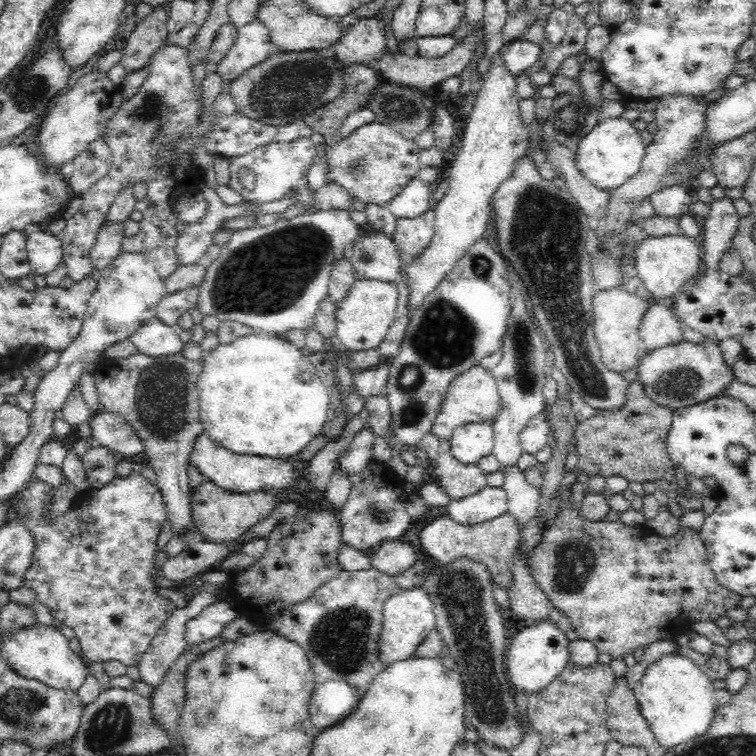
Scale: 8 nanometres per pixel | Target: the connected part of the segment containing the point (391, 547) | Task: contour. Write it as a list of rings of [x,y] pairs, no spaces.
[[[388,540],[378,548],[367,552],[370,566],[386,574],[394,574],[407,569],[416,560],[416,549],[410,544],[398,540]]]

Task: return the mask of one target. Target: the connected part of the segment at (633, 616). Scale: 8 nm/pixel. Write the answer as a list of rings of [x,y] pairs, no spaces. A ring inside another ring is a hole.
[[[578,480],[572,484],[570,494],[568,494],[568,500],[564,500],[564,502],[558,505],[558,513],[554,516],[553,523],[545,529],[541,544],[535,549],[532,561],[530,561],[530,563],[532,563],[534,577],[538,579],[542,590],[549,598],[550,606],[556,607],[556,609],[563,612],[564,615],[569,618],[572,629],[575,630],[580,639],[592,641],[599,654],[609,654],[611,655],[611,660],[622,660],[626,658],[626,654],[634,654],[638,648],[646,650],[646,648],[650,648],[650,646],[656,644],[656,642],[672,642],[672,644],[676,644],[676,650],[674,650],[676,656],[683,656],[684,658],[690,659],[711,681],[724,680],[730,672],[724,658],[706,654],[706,652],[696,652],[688,646],[678,645],[674,632],[670,630],[670,618],[668,618],[668,614],[676,614],[676,618],[680,616],[680,618],[694,618],[700,621],[714,621],[720,616],[724,616],[728,610],[739,608],[738,603],[741,599],[740,596],[728,592],[718,584],[714,571],[710,566],[706,548],[702,541],[700,541],[699,534],[690,531],[680,531],[677,536],[674,537],[662,537],[658,535],[646,536],[646,532],[643,532],[640,526],[628,526],[628,524],[624,524],[624,522],[621,521],[606,522],[606,520],[587,520],[581,512],[581,507],[583,506],[584,498],[586,498],[590,492],[585,481]]]

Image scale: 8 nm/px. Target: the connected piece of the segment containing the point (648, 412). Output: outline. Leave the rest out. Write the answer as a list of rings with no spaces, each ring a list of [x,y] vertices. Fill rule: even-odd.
[[[629,383],[622,410],[603,411],[588,420],[578,421],[572,444],[577,470],[586,477],[616,475],[628,481],[656,483],[666,470],[674,468],[668,448],[672,420],[672,407],[656,403],[643,386]]]

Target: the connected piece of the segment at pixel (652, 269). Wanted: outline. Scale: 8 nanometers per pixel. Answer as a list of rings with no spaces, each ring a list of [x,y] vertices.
[[[666,235],[646,237],[633,248],[633,268],[646,290],[650,292],[651,300],[671,302],[675,295],[694,276],[701,274],[700,247],[694,239],[684,235]]]

